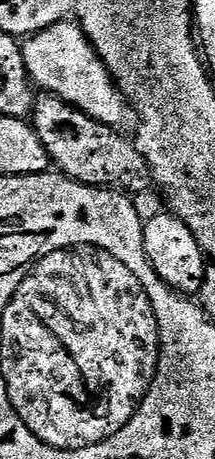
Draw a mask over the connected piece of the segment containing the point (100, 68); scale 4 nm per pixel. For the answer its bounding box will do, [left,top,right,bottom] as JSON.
[22,20,129,127]

